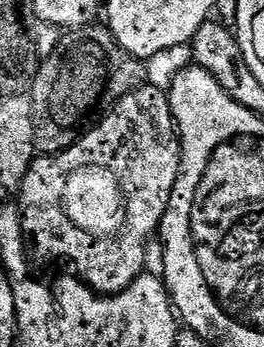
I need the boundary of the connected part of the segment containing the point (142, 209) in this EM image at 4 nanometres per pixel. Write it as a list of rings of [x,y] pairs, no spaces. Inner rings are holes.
[[[147,83],[142,88],[124,95],[124,99],[120,99],[114,104],[113,109],[97,125],[83,133],[70,149],[66,149],[57,155],[35,156],[28,175],[24,175],[24,183],[16,201],[18,208],[22,211],[22,226],[27,238],[33,244],[34,241],[38,244],[40,252],[55,253],[56,256],[71,261],[79,269],[77,272],[95,290],[106,295],[122,293],[136,278],[143,276],[145,269],[142,268],[146,265],[146,244],[149,243],[150,236],[153,233],[155,236],[159,232],[164,215],[170,206],[172,191],[176,187],[176,179],[181,166],[182,143],[174,122],[174,112],[170,109],[167,90],[157,89],[157,87]],[[90,166],[106,168],[114,173],[125,194],[128,228],[125,228],[117,238],[116,242],[118,242],[119,249],[102,249],[103,242],[88,231],[74,225],[67,213],[64,204],[66,183],[78,169]]]

